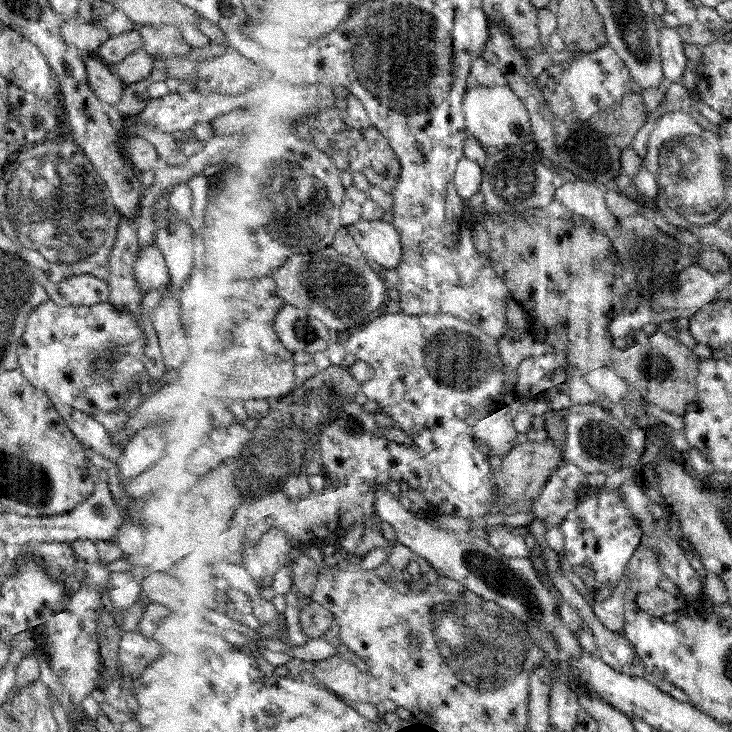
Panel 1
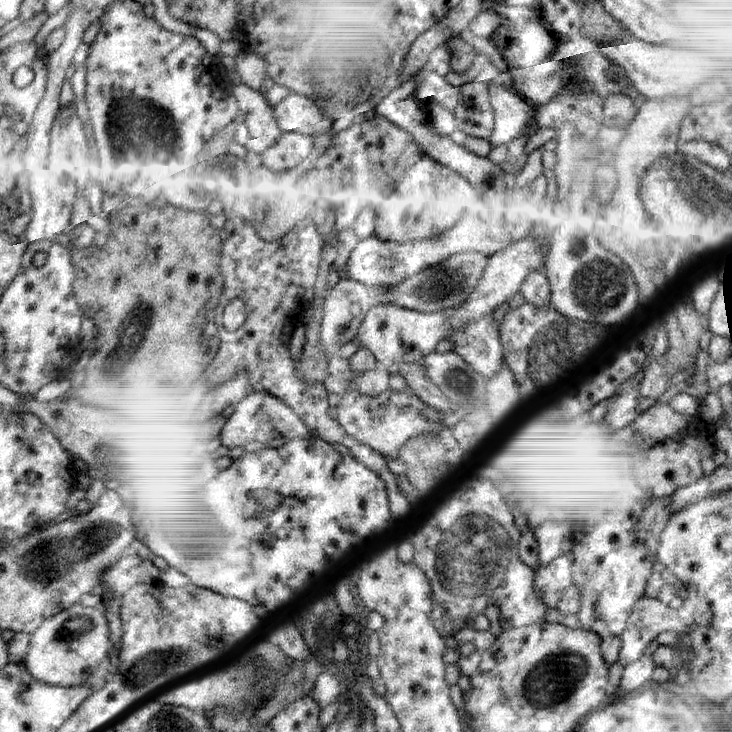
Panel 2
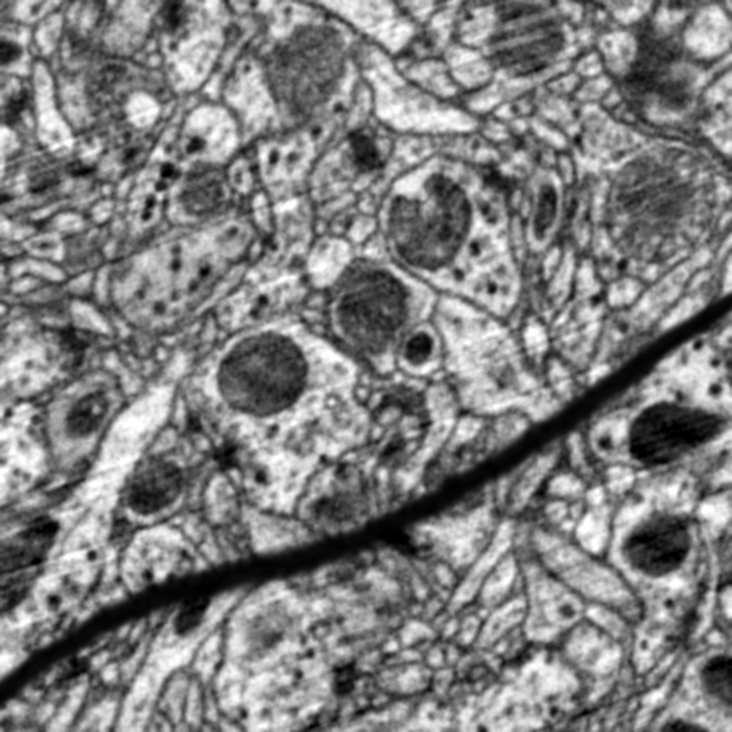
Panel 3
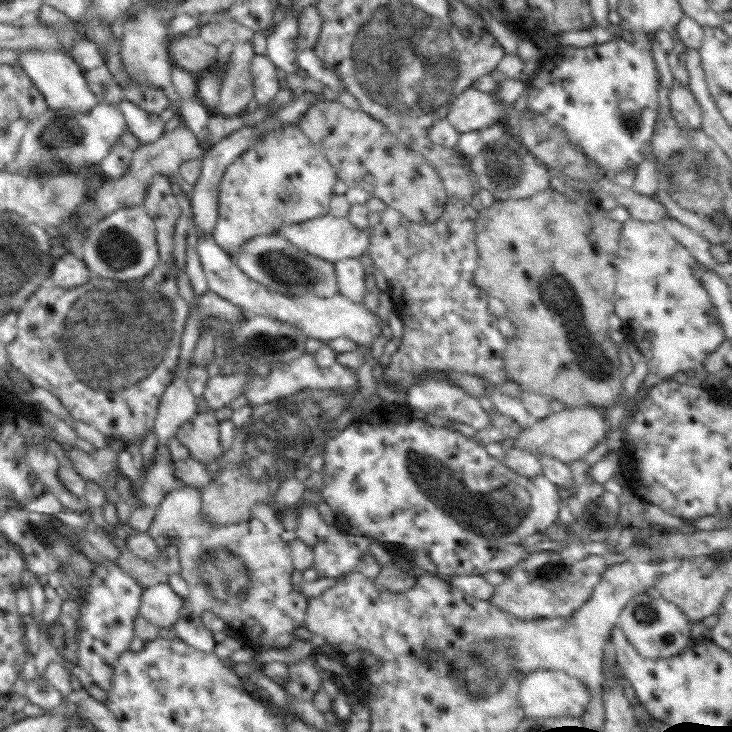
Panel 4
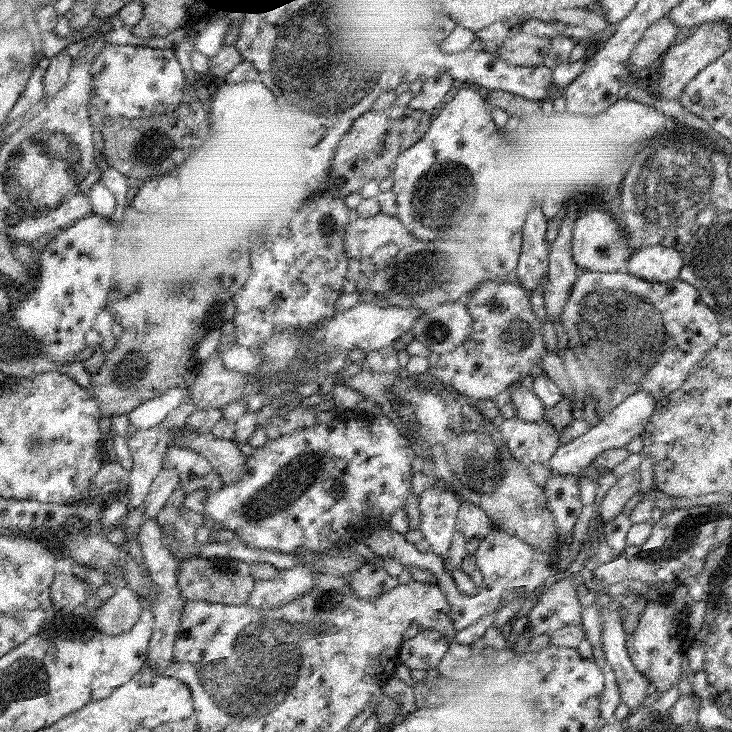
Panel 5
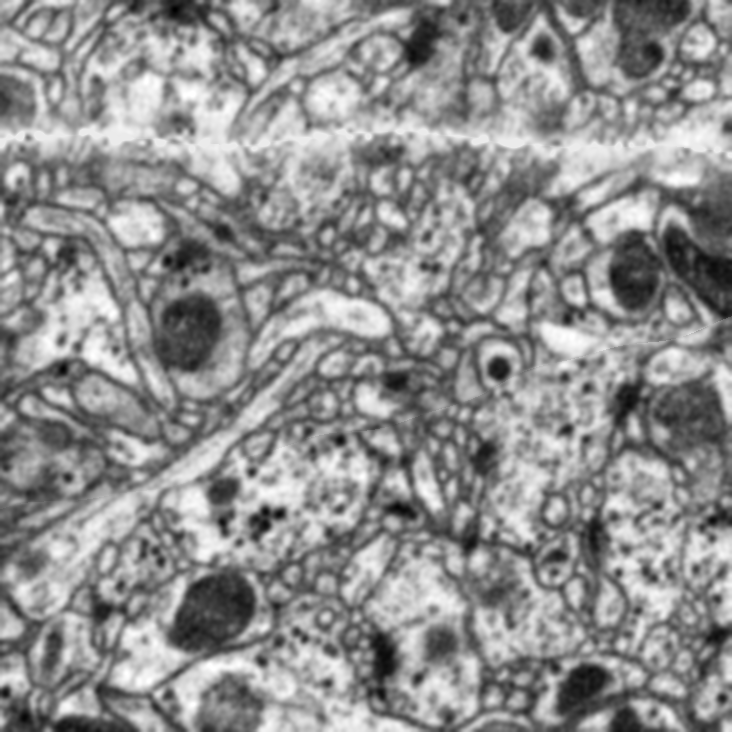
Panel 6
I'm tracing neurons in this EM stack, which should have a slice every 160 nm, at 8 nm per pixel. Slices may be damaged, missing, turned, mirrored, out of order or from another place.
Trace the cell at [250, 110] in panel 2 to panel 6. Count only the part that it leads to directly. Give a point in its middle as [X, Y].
[256, 69]

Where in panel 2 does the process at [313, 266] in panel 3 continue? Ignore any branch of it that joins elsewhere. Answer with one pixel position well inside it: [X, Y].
[373, 263]

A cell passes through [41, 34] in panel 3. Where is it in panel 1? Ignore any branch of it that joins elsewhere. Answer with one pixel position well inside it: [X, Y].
[674, 61]

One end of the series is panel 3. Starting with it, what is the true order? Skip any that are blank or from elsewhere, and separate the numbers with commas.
3, 1, 5, 4, 2, 6

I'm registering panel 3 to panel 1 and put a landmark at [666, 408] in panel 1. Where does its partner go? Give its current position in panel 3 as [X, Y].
[96, 446]

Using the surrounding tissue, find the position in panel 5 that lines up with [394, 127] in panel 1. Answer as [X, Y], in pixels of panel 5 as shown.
[340, 123]

